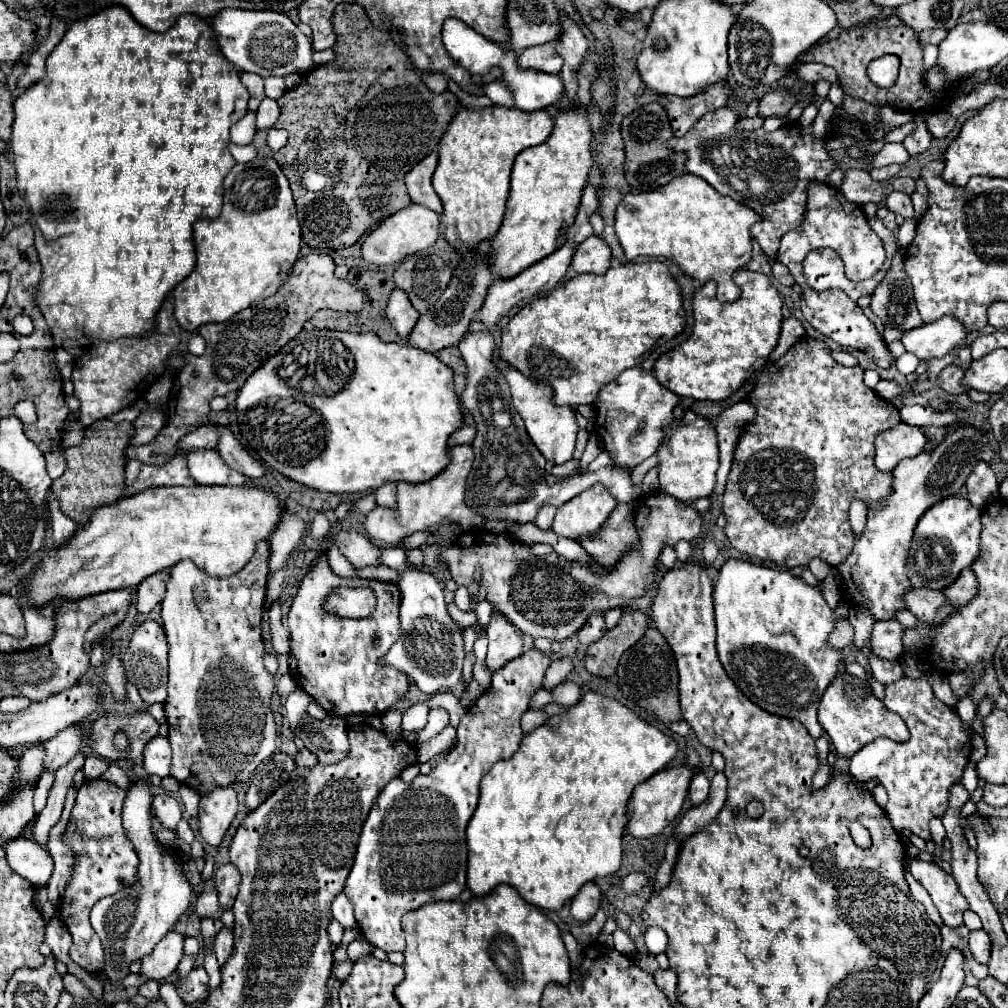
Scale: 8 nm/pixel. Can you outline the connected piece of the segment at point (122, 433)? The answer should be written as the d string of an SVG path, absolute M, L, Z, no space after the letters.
M99 420L85 432L85 440L79 446L65 448L63 456L67 462L65 474L53 482L51 490L57 494L61 512L71 520L85 524L93 510L105 504L113 504L125 492L125 448L135 436L131 422L115 424L111 420Z

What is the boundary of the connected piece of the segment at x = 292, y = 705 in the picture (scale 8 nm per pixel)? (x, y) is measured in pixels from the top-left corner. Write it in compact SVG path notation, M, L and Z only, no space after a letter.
M301 688L286 697L286 718L291 730L305 740L305 748L317 756L321 764L337 764L349 756L347 722L345 718L325 718L315 720L305 710L313 698L305 696Z

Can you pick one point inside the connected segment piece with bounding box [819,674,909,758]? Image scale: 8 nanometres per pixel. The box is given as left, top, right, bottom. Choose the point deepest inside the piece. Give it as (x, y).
(849, 713)

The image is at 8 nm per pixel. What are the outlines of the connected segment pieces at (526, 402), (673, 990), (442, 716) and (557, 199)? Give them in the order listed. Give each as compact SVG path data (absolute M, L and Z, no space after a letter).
M507 370L505 378L511 386L511 396L513 396L513 406L519 412L519 416L525 422L527 434L531 436L533 444L543 452L547 460L555 460L555 464L563 464L571 460L573 450L575 450L575 438L579 432L577 418L575 418L575 408L573 406L555 406L553 404L553 388L549 384L539 384L523 376L519 370Z
M657 970L653 976L657 986L667 994L667 998L677 1004L677 974L673 970Z
M431 708L429 722L423 730L419 730L419 742L427 742L429 738L437 736L449 724L449 714L445 708Z
M583 106L559 112L549 140L515 158L503 224L491 244L489 268L493 274L505 280L517 276L561 246L559 238L575 222L591 166L591 126Z

